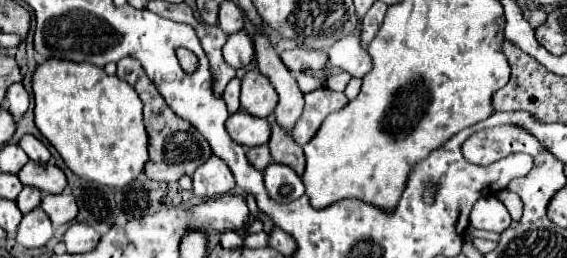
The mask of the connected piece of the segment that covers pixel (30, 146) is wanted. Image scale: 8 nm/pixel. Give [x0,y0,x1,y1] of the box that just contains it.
[19,135,49,163]

